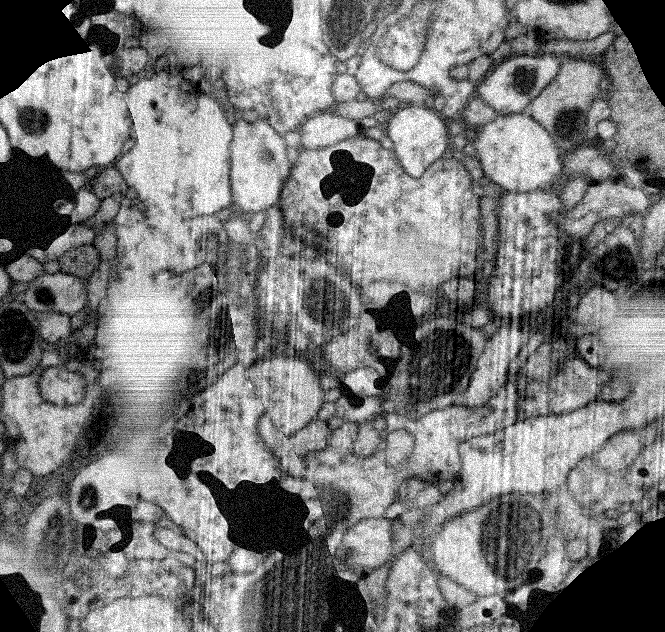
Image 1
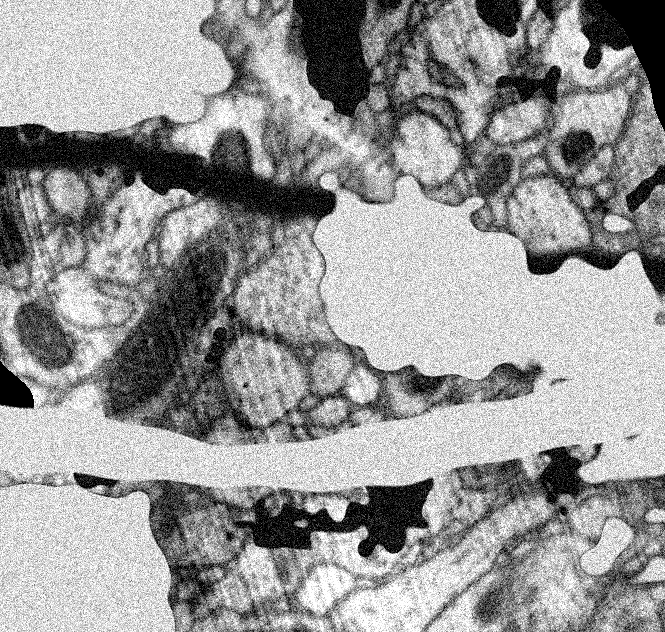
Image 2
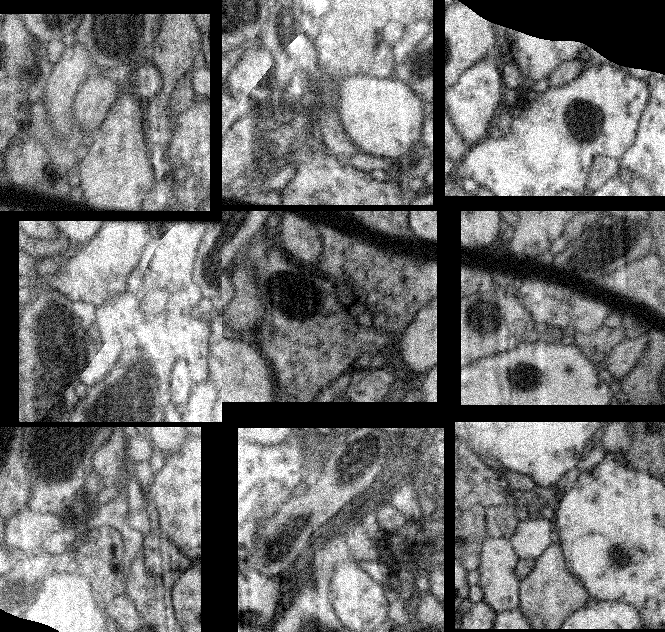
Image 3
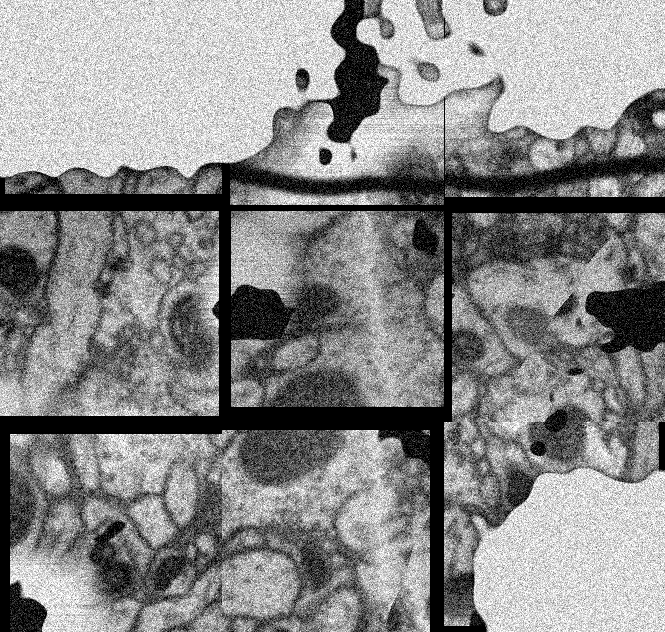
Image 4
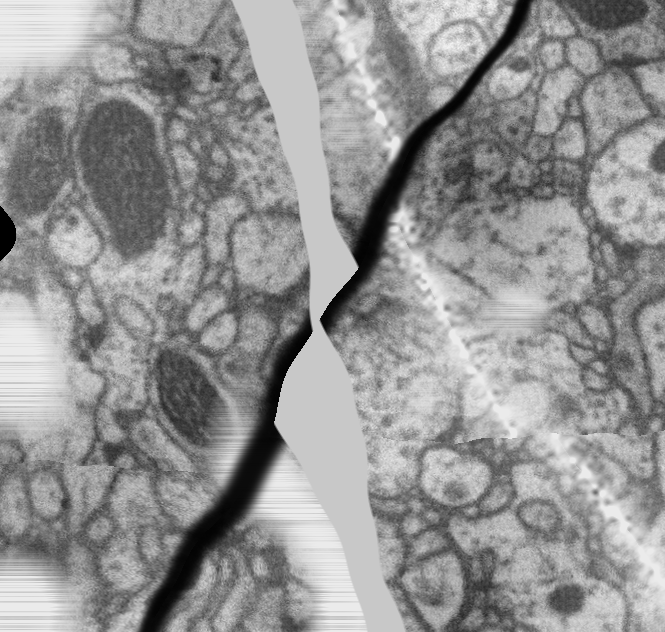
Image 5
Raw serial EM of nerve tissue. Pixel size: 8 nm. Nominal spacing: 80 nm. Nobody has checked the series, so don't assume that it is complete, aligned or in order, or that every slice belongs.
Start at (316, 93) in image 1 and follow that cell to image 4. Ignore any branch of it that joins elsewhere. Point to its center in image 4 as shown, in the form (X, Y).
(540, 403)

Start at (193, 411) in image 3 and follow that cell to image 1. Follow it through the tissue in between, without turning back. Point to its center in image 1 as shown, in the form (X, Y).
(314, 435)

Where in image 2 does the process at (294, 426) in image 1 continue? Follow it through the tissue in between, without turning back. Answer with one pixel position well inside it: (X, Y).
(261, 381)

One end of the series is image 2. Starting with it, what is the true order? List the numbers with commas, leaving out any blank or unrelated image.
2, 4, 3, 5, 1

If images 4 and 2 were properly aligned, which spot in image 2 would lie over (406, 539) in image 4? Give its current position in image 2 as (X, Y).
(432, 90)

